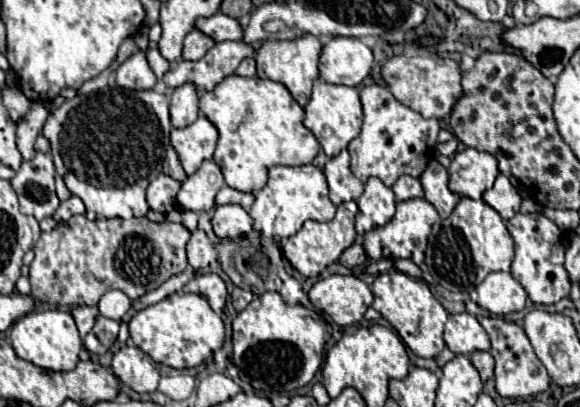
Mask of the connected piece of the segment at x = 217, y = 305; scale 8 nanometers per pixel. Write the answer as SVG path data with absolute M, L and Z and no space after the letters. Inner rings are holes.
M211 272L199 274L183 286L183 292L193 292L193 294L205 296L209 300L211 308L215 310L215 314L223 316L223 308L225 308L225 300L227 300L227 286L219 274L211 274Z

